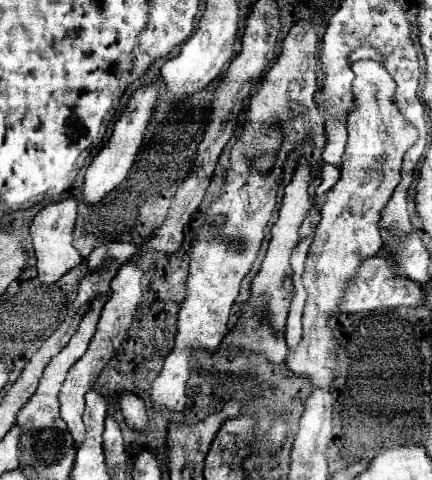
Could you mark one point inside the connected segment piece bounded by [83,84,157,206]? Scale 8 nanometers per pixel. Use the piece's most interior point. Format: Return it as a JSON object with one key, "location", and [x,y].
{"location":[108,170]}

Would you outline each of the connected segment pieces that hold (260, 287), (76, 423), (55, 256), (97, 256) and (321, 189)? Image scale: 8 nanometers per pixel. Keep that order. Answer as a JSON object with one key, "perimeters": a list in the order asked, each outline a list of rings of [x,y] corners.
{"perimeters":[[[[305,158],[299,160],[299,168],[295,170],[293,174],[293,180],[291,184],[285,188],[285,196],[283,196],[283,206],[279,208],[279,218],[271,230],[273,238],[269,242],[269,248],[267,248],[267,256],[263,260],[263,266],[261,266],[261,272],[255,276],[253,280],[253,296],[257,294],[263,294],[267,292],[271,298],[269,298],[269,322],[271,326],[281,332],[285,330],[285,318],[287,318],[287,312],[289,312],[289,304],[291,300],[285,298],[285,292],[283,292],[283,278],[285,278],[285,272],[289,268],[289,256],[293,252],[293,248],[297,246],[299,242],[299,226],[301,222],[305,220],[305,216],[309,214],[309,208],[311,208],[311,200],[309,200],[309,194],[307,194],[307,188],[309,188],[309,182],[311,182],[311,174],[309,174],[309,164]]],[[[129,262],[129,264],[123,264],[121,266],[121,270],[117,272],[117,276],[111,282],[113,294],[111,294],[109,302],[103,306],[103,312],[101,312],[101,318],[99,318],[99,324],[97,324],[97,332],[95,332],[95,336],[93,336],[93,340],[89,344],[89,350],[67,372],[67,378],[65,378],[63,386],[61,386],[61,392],[59,392],[61,418],[69,426],[69,432],[73,436],[73,440],[75,440],[75,446],[79,446],[83,442],[83,434],[85,434],[83,420],[81,420],[83,408],[85,408],[85,394],[93,388],[99,372],[111,360],[111,356],[121,346],[121,342],[123,342],[123,338],[125,338],[125,334],[129,330],[129,324],[131,324],[133,314],[137,310],[137,304],[141,300],[141,276],[143,276],[143,272],[137,268],[135,262]]],[[[69,198],[69,200],[61,200],[61,202],[45,206],[31,222],[29,230],[31,230],[31,238],[33,238],[35,256],[37,256],[37,272],[39,272],[39,280],[43,284],[55,284],[71,268],[75,268],[83,262],[83,256],[71,244],[75,218],[77,218],[77,200]]],[[[95,248],[95,250],[89,254],[89,258],[87,258],[87,266],[89,266],[89,270],[95,270],[95,268],[99,268],[105,260],[107,260],[107,248]]],[[[325,164],[323,170],[321,170],[321,184],[317,186],[317,194],[325,194],[337,180],[339,180],[339,168],[337,166],[331,166],[331,164]]]]}

